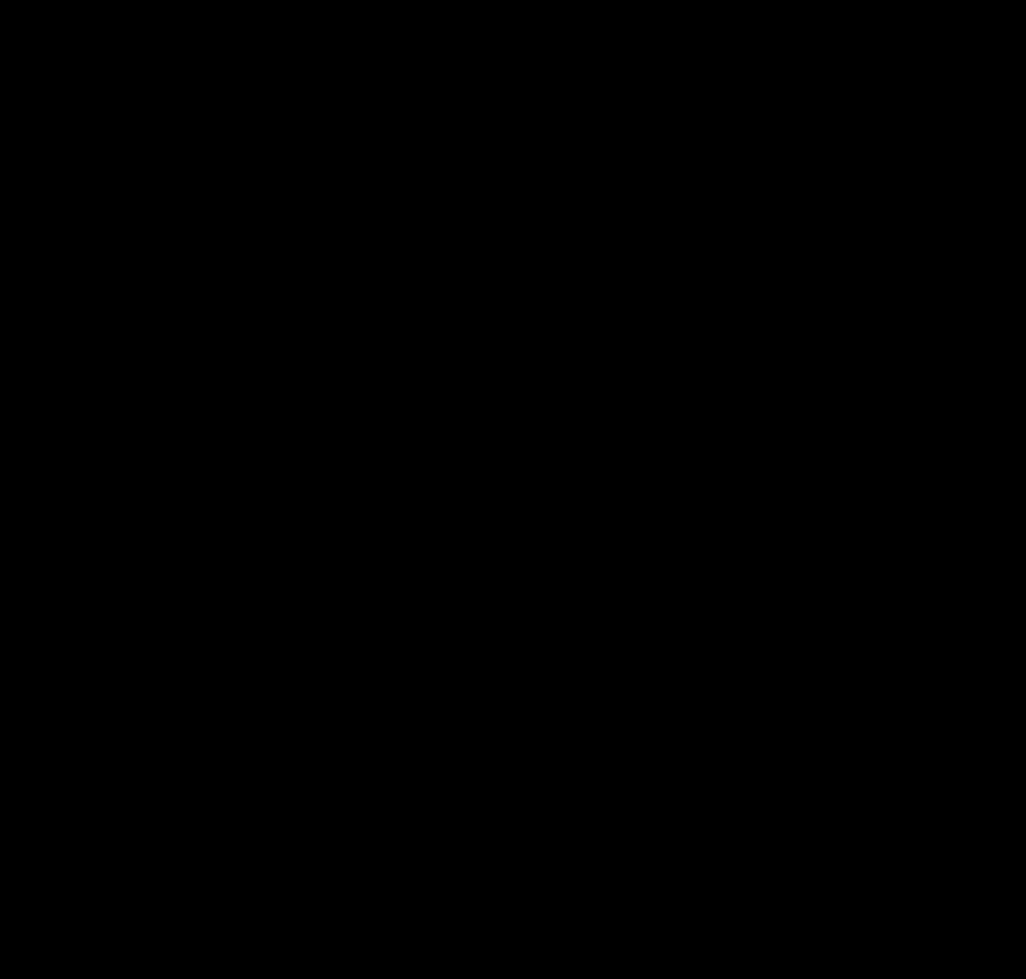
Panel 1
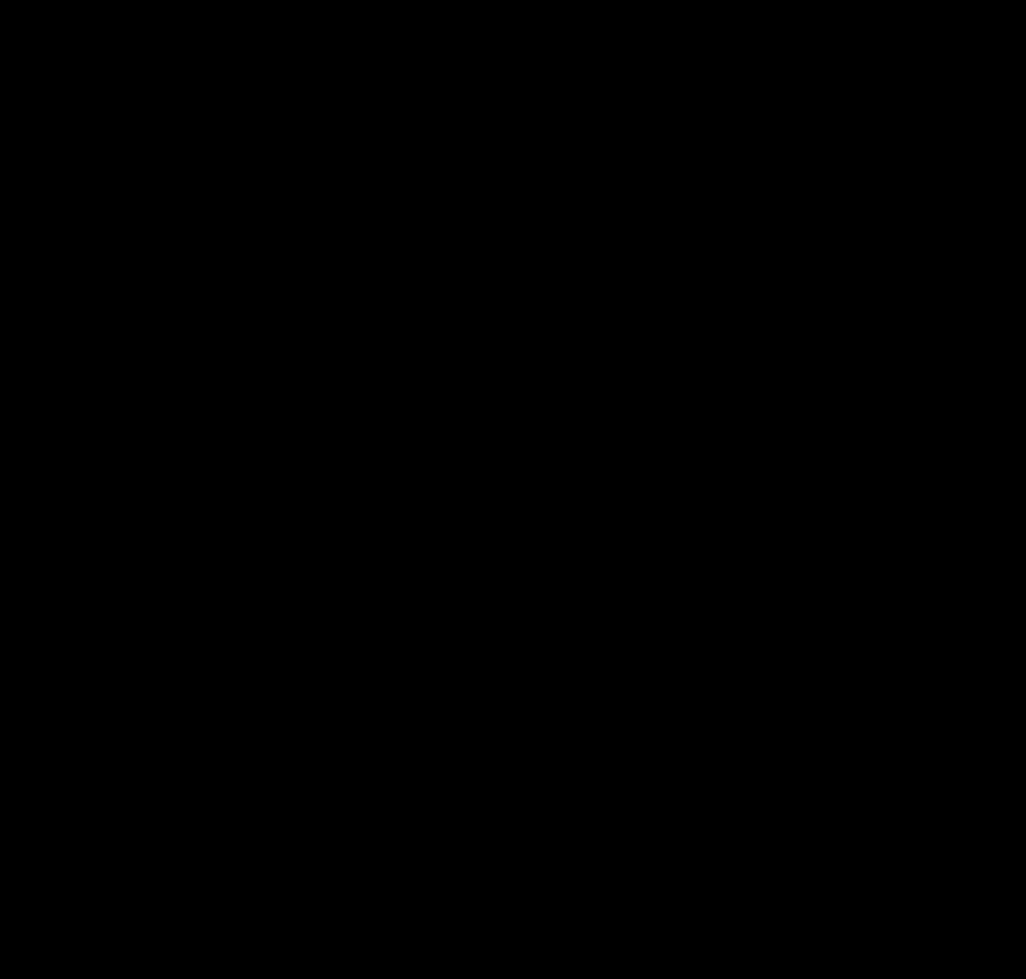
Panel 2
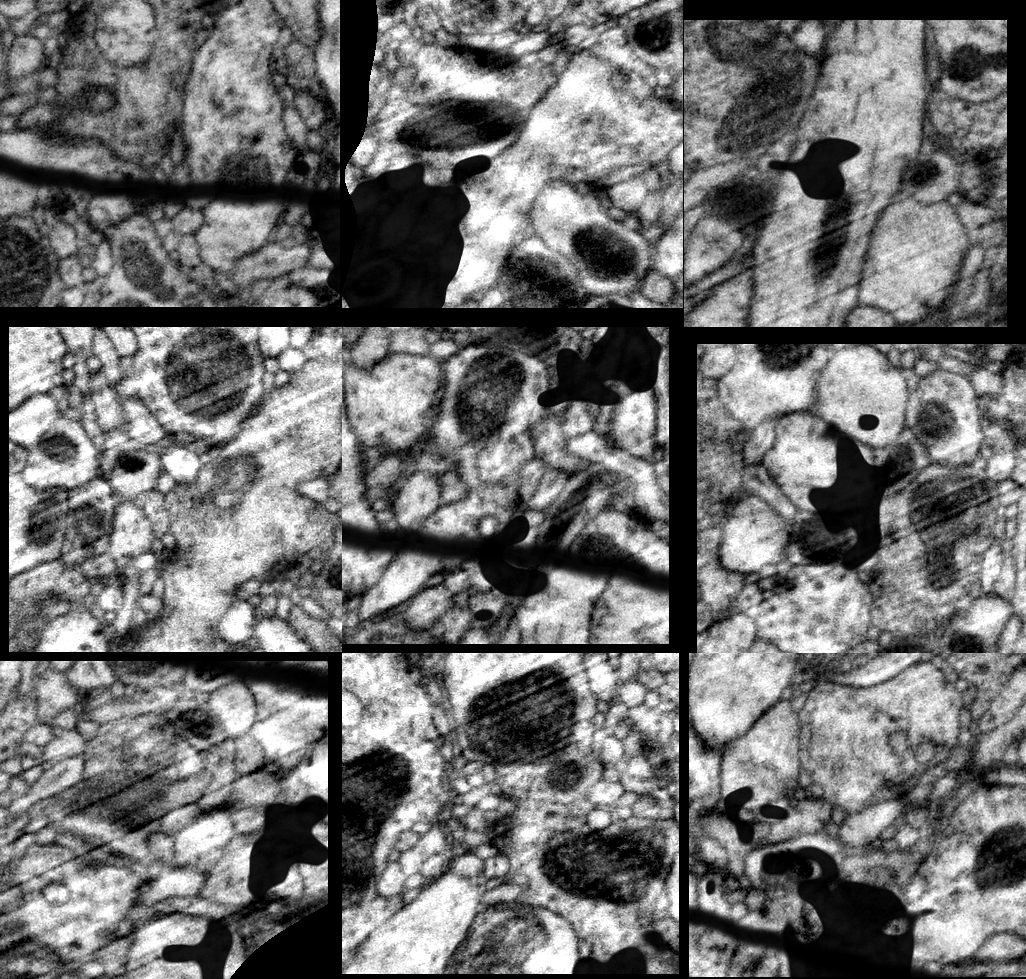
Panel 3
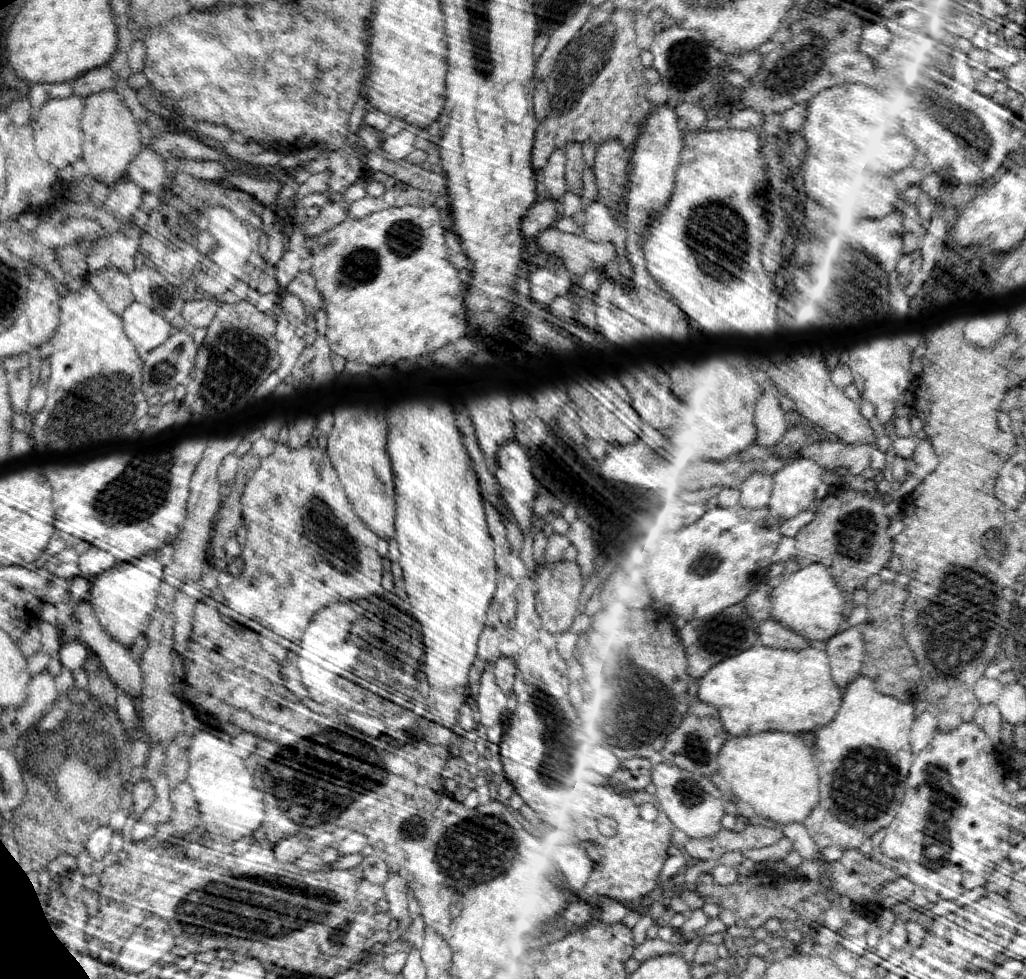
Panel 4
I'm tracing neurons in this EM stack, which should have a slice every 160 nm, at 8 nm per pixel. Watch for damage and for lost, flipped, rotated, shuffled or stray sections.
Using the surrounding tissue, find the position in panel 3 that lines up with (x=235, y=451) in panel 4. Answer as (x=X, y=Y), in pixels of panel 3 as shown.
(x=894, y=848)

